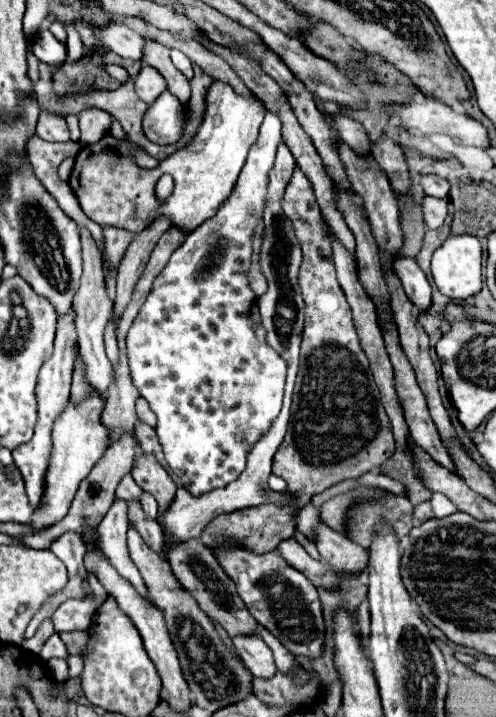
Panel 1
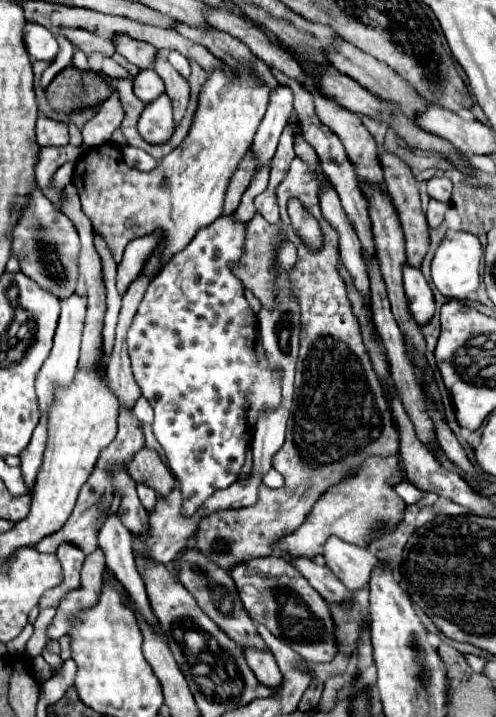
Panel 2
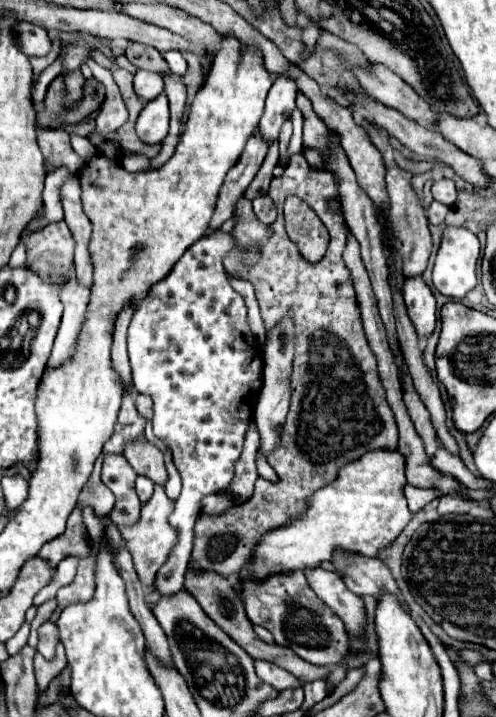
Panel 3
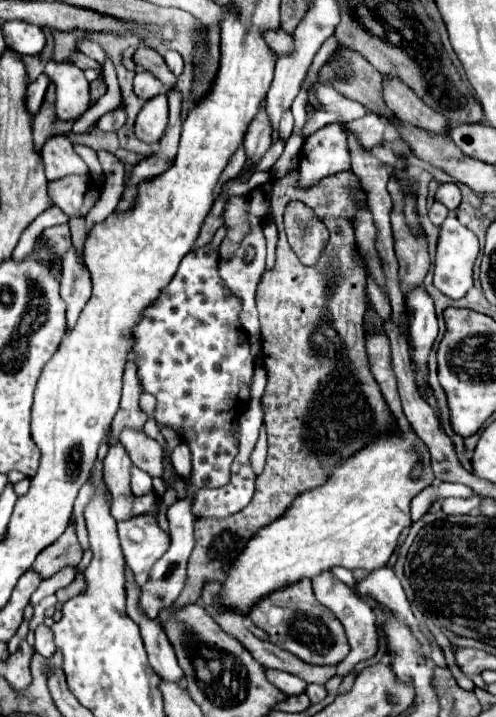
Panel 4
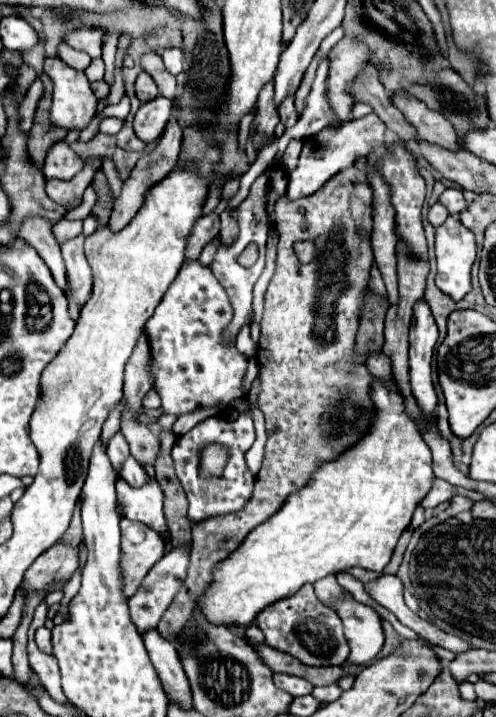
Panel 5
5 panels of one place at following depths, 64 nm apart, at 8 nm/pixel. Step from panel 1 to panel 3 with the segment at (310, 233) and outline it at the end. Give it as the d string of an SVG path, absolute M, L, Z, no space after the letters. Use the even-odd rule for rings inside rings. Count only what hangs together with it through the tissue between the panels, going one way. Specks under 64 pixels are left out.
M294 154L290 158L290 164L286 166L284 174L280 178L274 178L268 192L278 208L278 218L274 224L266 226L260 222L252 210L250 200L240 198L236 206L236 214L240 214L240 222L234 226L232 234L236 236L238 248L224 258L224 268L228 274L236 278L246 278L252 282L256 290L256 298L260 302L260 312L266 324L266 330L272 328L284 314L290 314L296 324L296 356L294 356L294 372L292 372L292 404L288 418L284 422L282 430L282 444L268 456L268 464L278 472L280 482L270 484L266 480L256 480L254 496L244 506L234 506L224 514L200 514L194 526L194 550L190 562L196 562L194 566L200 566L202 570L216 570L222 576L234 576L238 570L242 570L248 562L254 558L254 550L260 544L262 536L270 532L272 528L282 528L288 522L296 520L296 516L302 516L306 512L308 498L330 484L340 468L346 464L360 460L364 454L374 450L396 450L398 446L398 428L394 422L394 414L386 402L386 394L382 388L382 382L378 378L376 370L376 358L368 346L368 340L364 336L362 320L360 320L360 308L356 302L354 286L348 274L348 268L342 262L342 250L346 244L346 226L344 218L338 214L332 214L326 204L330 198L338 196L336 188L336 176L326 170L308 170L308 164L304 162L302 154ZM286 196L298 196L302 198L324 222L324 226L330 232L330 244L326 254L320 262L310 264L296 248L296 244L288 238L284 228L283 206ZM248 246L260 248L260 258L256 266L244 266L244 252L248 252Z

